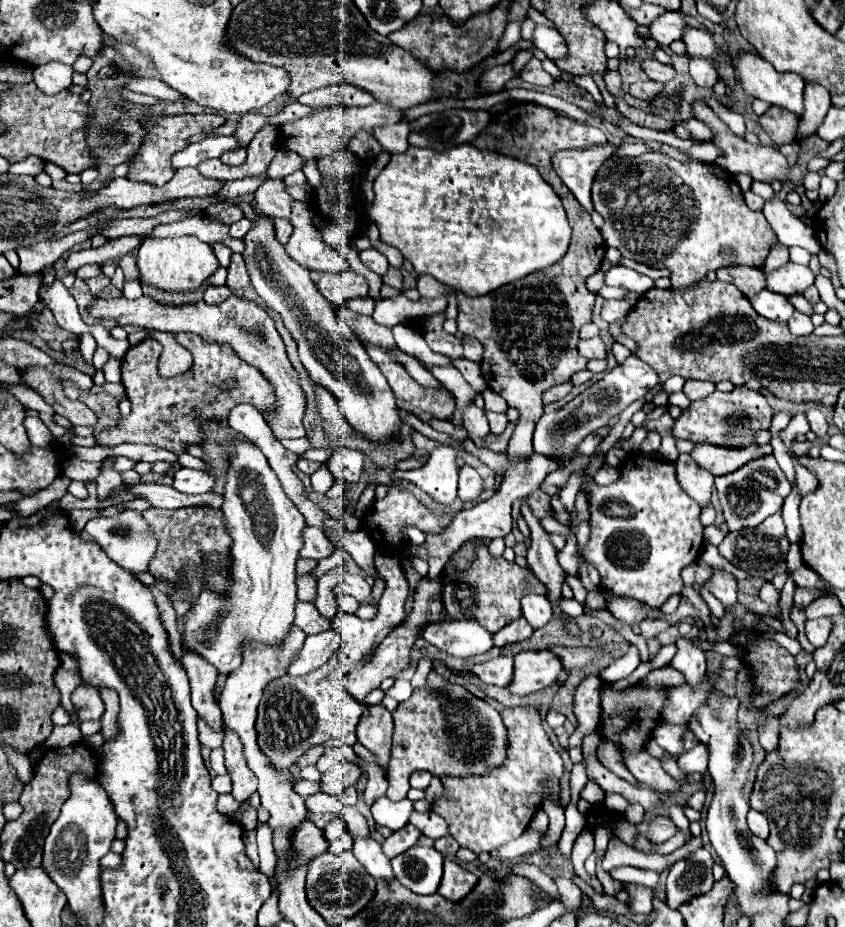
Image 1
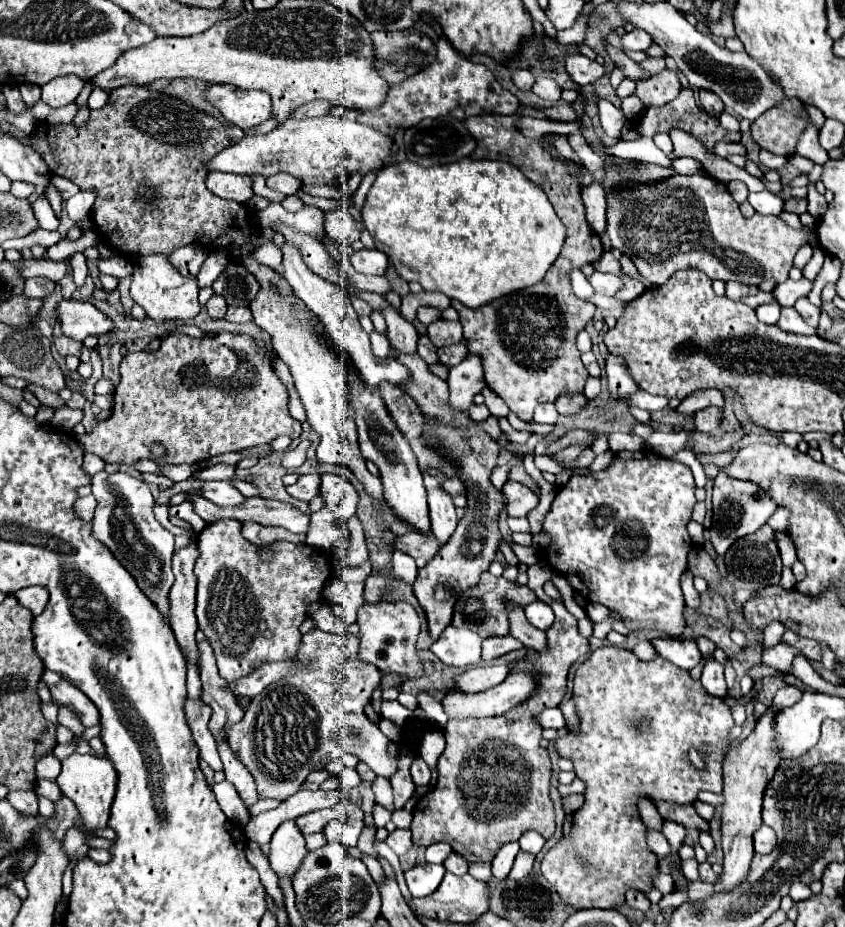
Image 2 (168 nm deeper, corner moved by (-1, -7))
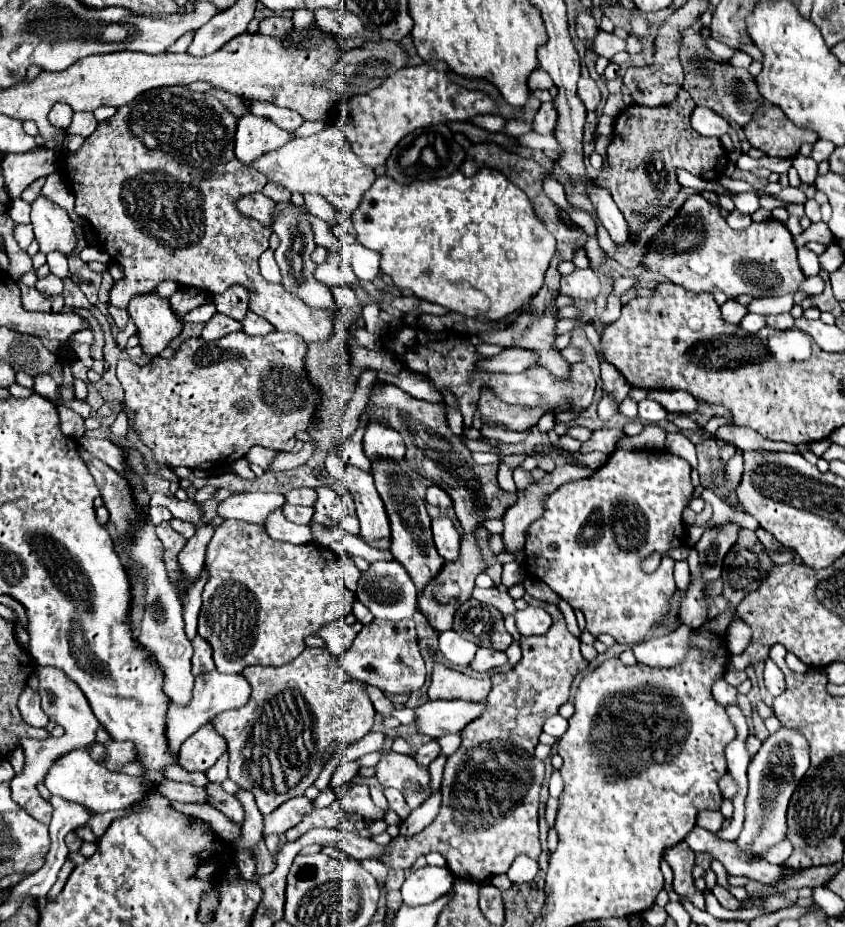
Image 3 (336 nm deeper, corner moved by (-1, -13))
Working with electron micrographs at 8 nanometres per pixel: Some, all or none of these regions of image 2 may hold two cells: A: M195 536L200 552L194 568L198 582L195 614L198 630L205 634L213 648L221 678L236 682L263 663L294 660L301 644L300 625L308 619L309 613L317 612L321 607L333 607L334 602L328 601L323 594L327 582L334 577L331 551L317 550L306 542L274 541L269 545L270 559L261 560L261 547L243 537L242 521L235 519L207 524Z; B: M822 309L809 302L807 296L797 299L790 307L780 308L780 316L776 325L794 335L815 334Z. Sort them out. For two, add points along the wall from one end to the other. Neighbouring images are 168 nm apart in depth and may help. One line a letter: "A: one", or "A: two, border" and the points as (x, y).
A: one
B: two, border (791, 306), (801, 317), (813, 328)

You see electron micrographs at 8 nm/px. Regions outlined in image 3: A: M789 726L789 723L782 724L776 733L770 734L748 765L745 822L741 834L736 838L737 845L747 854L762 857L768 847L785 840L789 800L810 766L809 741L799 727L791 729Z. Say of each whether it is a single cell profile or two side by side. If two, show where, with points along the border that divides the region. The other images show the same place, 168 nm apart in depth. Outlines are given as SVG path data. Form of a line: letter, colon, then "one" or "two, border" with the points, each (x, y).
A: one

